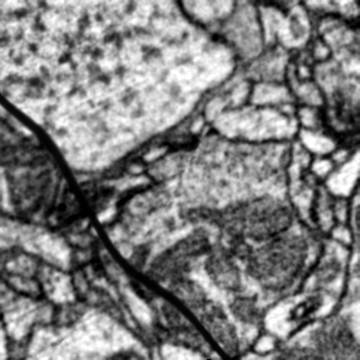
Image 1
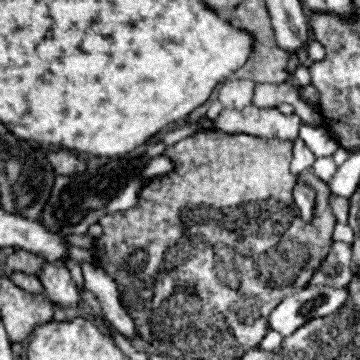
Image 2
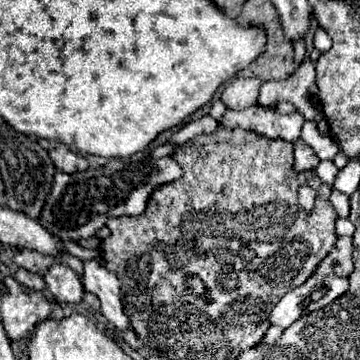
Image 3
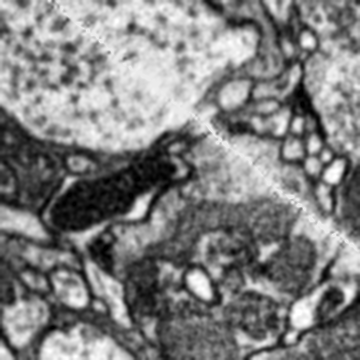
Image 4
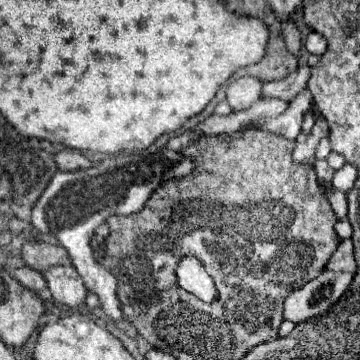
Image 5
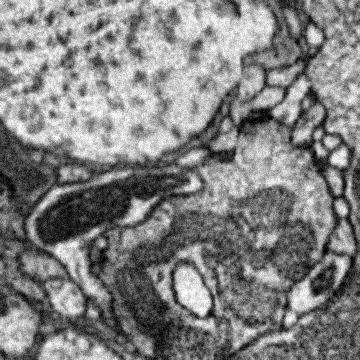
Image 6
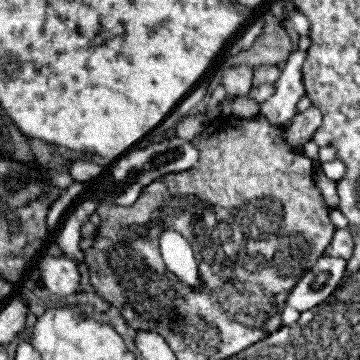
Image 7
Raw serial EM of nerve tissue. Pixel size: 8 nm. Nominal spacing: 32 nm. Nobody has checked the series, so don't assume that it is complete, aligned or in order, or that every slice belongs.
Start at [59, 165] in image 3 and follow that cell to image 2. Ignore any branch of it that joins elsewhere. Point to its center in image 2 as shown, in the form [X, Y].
[65, 164]

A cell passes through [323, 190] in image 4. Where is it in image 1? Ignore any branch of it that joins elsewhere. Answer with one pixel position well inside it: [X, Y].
[340, 206]

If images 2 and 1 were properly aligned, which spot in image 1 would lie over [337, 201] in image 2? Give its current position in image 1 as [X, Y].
[335, 201]

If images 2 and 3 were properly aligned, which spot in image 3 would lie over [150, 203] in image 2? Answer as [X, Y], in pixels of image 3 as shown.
[155, 208]

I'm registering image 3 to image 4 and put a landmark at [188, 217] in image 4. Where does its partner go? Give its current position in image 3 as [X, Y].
[187, 220]

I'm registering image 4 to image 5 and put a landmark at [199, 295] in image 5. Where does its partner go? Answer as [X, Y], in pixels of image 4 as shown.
[201, 299]

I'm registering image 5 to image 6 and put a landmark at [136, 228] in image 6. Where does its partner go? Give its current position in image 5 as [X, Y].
[137, 217]

